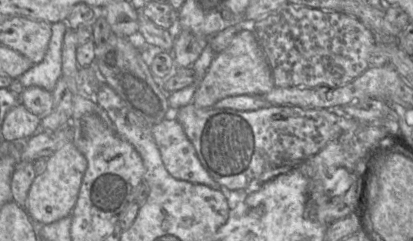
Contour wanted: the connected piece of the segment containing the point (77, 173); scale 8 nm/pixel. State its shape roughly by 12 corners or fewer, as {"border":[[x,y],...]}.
{"border":[[73,141],[47,158],[25,209],[36,225],[71,215],[88,162]]}

